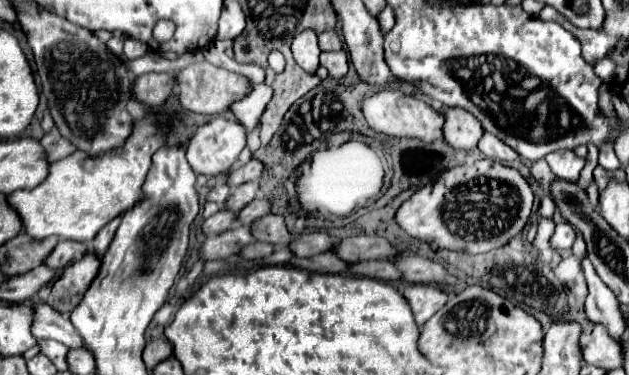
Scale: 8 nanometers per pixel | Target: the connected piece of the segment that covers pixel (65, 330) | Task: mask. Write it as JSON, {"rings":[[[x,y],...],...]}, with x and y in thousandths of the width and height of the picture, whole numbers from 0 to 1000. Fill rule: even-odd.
{"rings":[[[68,803],[52,808],[49,888],[56,893],[56,904],[87,904],[87,909],[97,909],[110,931],[129,925],[129,899],[116,877],[113,856],[103,851],[100,840],[94,840],[87,824],[81,824]]]}

